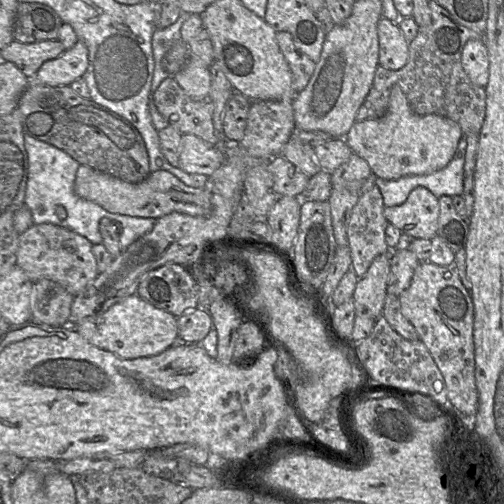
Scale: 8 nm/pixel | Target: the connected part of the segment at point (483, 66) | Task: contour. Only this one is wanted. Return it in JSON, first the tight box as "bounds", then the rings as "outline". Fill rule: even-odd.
{"bounds":[461,39,489,87],"outline":[[[470,39],[461,54],[463,69],[470,80],[485,87],[489,78],[489,55],[483,39]]]}

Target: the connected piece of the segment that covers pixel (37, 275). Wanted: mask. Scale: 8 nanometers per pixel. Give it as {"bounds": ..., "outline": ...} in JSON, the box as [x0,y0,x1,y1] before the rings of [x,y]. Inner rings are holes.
{"bounds":[16,223,99,296],"outline":[[[50,223],[33,224],[19,235],[16,266],[32,282],[52,280],[73,296],[85,290],[99,274],[92,244],[85,237]]]}

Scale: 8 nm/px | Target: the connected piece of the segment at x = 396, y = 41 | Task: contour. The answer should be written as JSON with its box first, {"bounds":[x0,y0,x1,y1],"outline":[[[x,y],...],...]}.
{"bounds":[377,17,409,70],"outline":[[[381,17],[377,23],[379,40],[379,65],[399,70],[404,67],[409,57],[409,42],[397,23]]]}

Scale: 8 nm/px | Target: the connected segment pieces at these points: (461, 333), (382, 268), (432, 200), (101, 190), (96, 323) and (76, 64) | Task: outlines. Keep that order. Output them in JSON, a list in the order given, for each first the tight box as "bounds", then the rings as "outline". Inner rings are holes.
[{"bounds":[398,261,478,426],"outline":[[[420,261],[410,285],[398,298],[402,314],[414,326],[419,340],[424,343],[444,377],[449,405],[474,426],[474,416],[478,410],[473,340],[474,306],[454,262],[448,266],[439,266],[429,261]]]},{"bounds":[353,252,390,320],"outline":[[[390,252],[372,261],[365,275],[357,280],[353,292],[355,315],[373,320],[382,315],[389,272]]]},{"bounds":[383,186,439,240],"outline":[[[423,186],[414,188],[401,205],[383,209],[386,220],[402,232],[404,240],[436,236],[439,212],[438,198]]]},{"bounds":[74,164,211,219],"outline":[[[80,164],[74,182],[74,192],[108,212],[132,217],[158,219],[173,212],[204,216],[211,210],[211,203],[204,189],[188,187],[170,172],[163,170],[150,173],[142,182],[129,183]]]},{"bounds":[74,294,178,359],"outline":[[[134,294],[99,315],[85,318],[74,328],[85,340],[100,349],[122,359],[136,359],[155,356],[178,343],[177,318]]]},{"bounds":[28,41,88,86],"outline":[[[83,41],[76,44],[56,59],[46,61],[29,80],[28,85],[68,86],[83,78],[88,68],[88,49]]]}]

